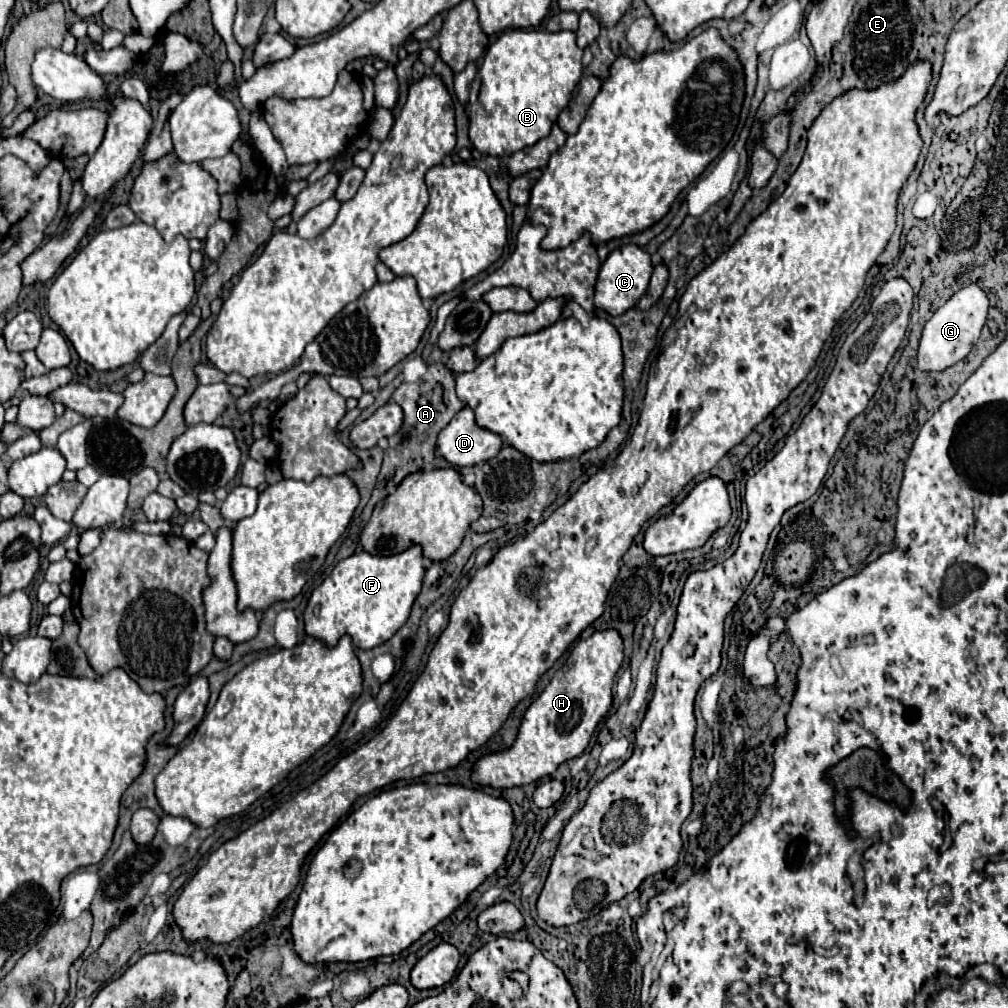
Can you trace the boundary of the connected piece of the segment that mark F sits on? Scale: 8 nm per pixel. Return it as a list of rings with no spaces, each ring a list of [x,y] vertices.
[[[419,546],[387,558],[361,550],[341,560],[309,598],[305,608],[307,636],[325,642],[329,648],[337,646],[343,634],[349,634],[353,644],[363,650],[387,642],[407,622],[413,600],[421,590],[423,574],[423,554]]]

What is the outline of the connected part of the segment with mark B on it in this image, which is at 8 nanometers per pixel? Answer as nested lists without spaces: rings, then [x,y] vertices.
[[[505,30],[487,48],[477,80],[471,86],[467,104],[471,144],[483,154],[509,158],[513,152],[549,136],[551,126],[581,80],[581,56],[583,50],[575,42],[575,32]]]

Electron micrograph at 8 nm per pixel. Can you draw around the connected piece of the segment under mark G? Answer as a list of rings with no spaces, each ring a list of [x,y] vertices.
[[[969,284],[959,292],[955,292],[945,302],[945,306],[941,306],[923,326],[919,352],[917,352],[917,368],[923,372],[941,372],[963,360],[981,336],[981,328],[987,320],[987,310],[989,310],[989,300],[979,286]]]

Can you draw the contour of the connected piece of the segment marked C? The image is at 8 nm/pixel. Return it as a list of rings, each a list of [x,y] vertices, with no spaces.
[[[625,244],[617,250],[613,250],[607,260],[601,264],[599,276],[597,276],[597,284],[595,284],[595,308],[601,308],[605,312],[609,312],[611,316],[621,316],[627,310],[631,310],[639,298],[645,294],[647,286],[649,286],[649,278],[651,278],[653,266],[651,266],[651,258],[649,254],[635,246],[635,244]]]

